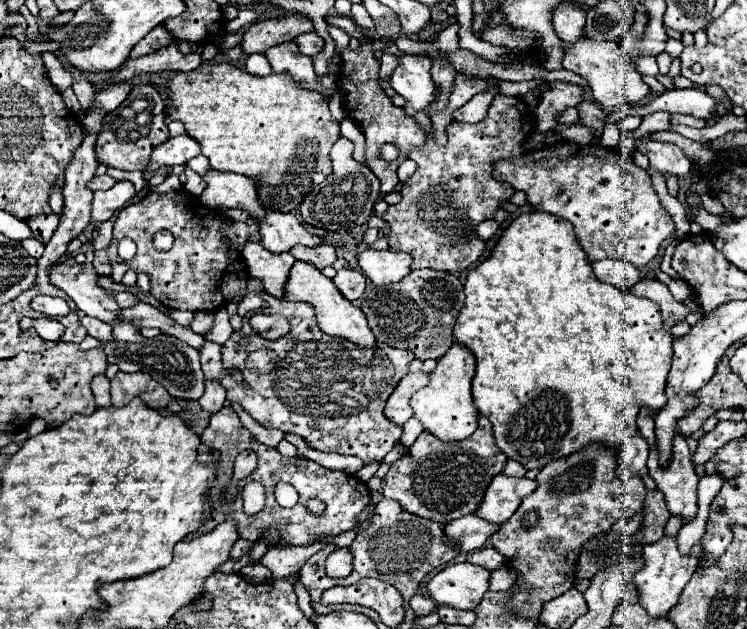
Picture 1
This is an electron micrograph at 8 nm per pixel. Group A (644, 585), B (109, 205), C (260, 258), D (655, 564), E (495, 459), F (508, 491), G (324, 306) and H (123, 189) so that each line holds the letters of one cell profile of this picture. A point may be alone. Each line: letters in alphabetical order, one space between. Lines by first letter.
A D
B H
C
E
F
G

